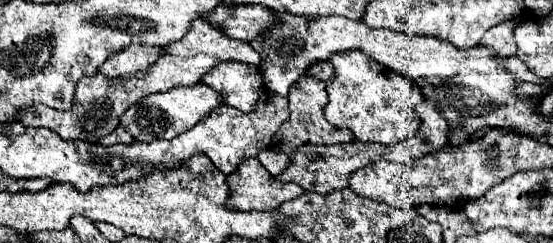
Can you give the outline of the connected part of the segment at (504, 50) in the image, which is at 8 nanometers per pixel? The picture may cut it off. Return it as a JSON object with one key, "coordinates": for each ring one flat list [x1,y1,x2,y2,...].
{"coordinates":[[514,17,510,21,504,21,492,29,488,29,484,33,484,39,480,41,482,47,492,47,496,59,504,61,512,55,516,55,516,43,514,43,514,35,512,31,516,29,516,25,520,25,524,21,524,17]]}

